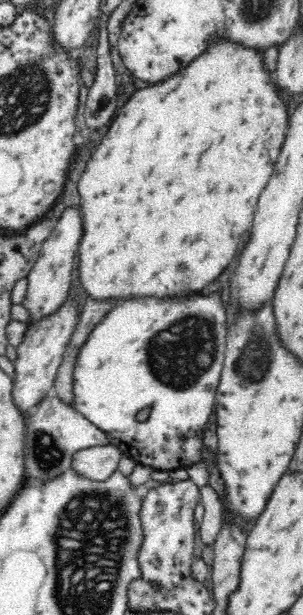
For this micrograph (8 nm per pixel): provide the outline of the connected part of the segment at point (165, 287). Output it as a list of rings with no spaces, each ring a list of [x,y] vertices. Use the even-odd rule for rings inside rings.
[[[215,41],[203,57],[197,57],[189,69],[181,69],[181,73],[169,77],[167,81],[153,85],[149,89],[141,89],[131,95],[125,107],[119,111],[113,121],[109,133],[103,137],[95,153],[87,161],[85,173],[77,181],[77,191],[81,197],[81,217],[83,217],[83,237],[81,237],[81,263],[79,277],[89,297],[101,299],[107,295],[115,295],[121,299],[137,299],[137,297],[177,297],[183,299],[191,293],[197,293],[207,283],[215,281],[237,255],[241,235],[251,229],[253,213],[257,207],[257,199],[265,189],[269,177],[273,175],[273,167],[277,163],[281,145],[285,141],[287,131],[287,109],[279,97],[279,89],[275,93],[273,77],[263,67],[262,51],[259,49],[243,49],[241,45],[229,41]]]

